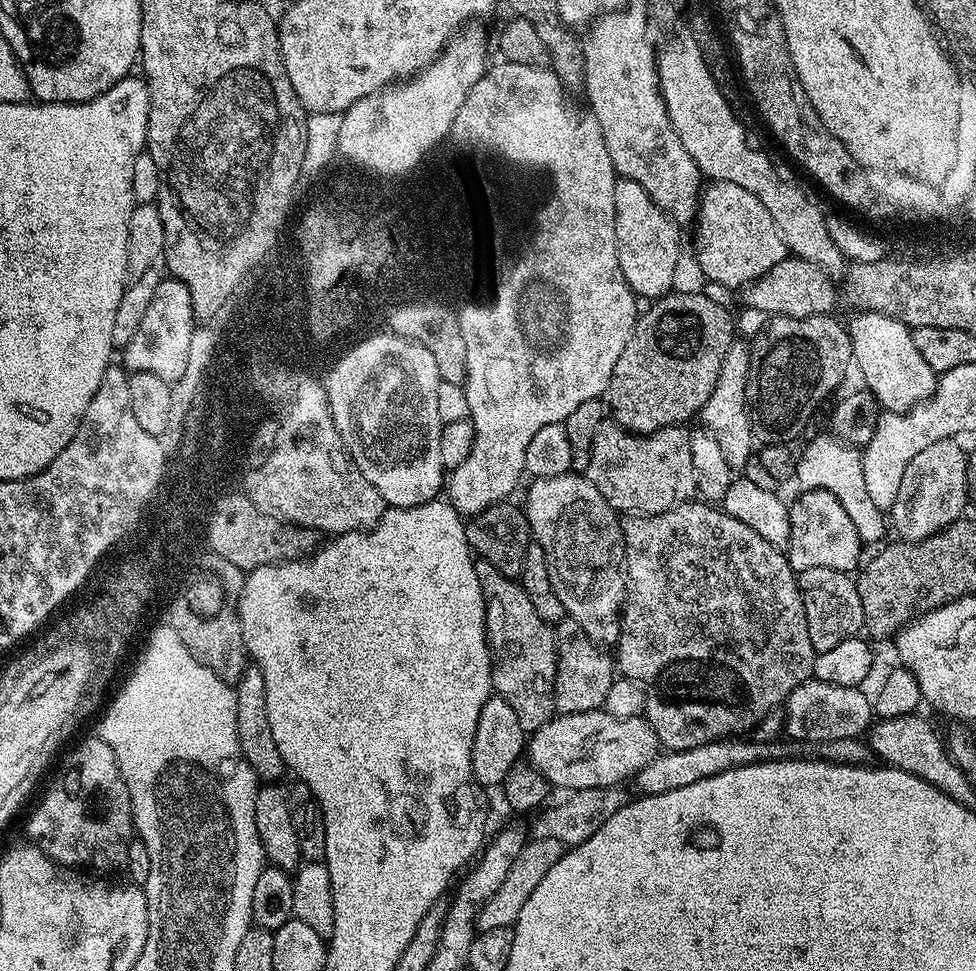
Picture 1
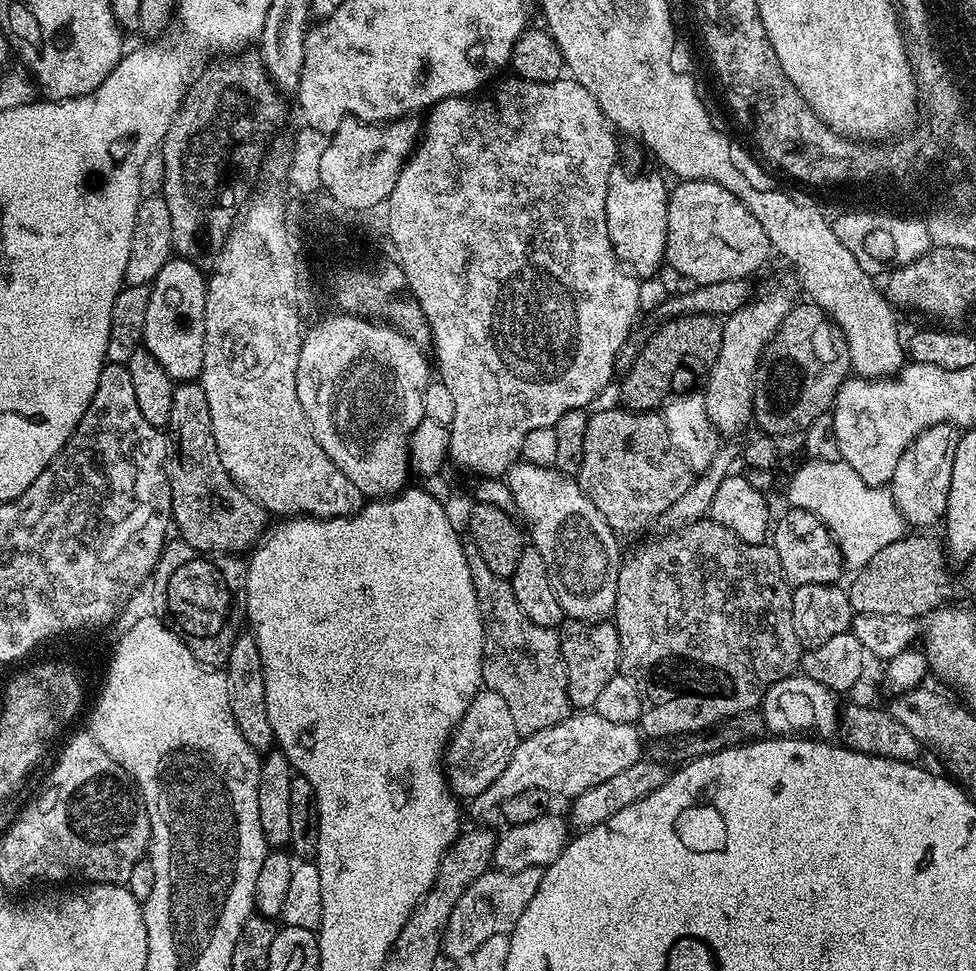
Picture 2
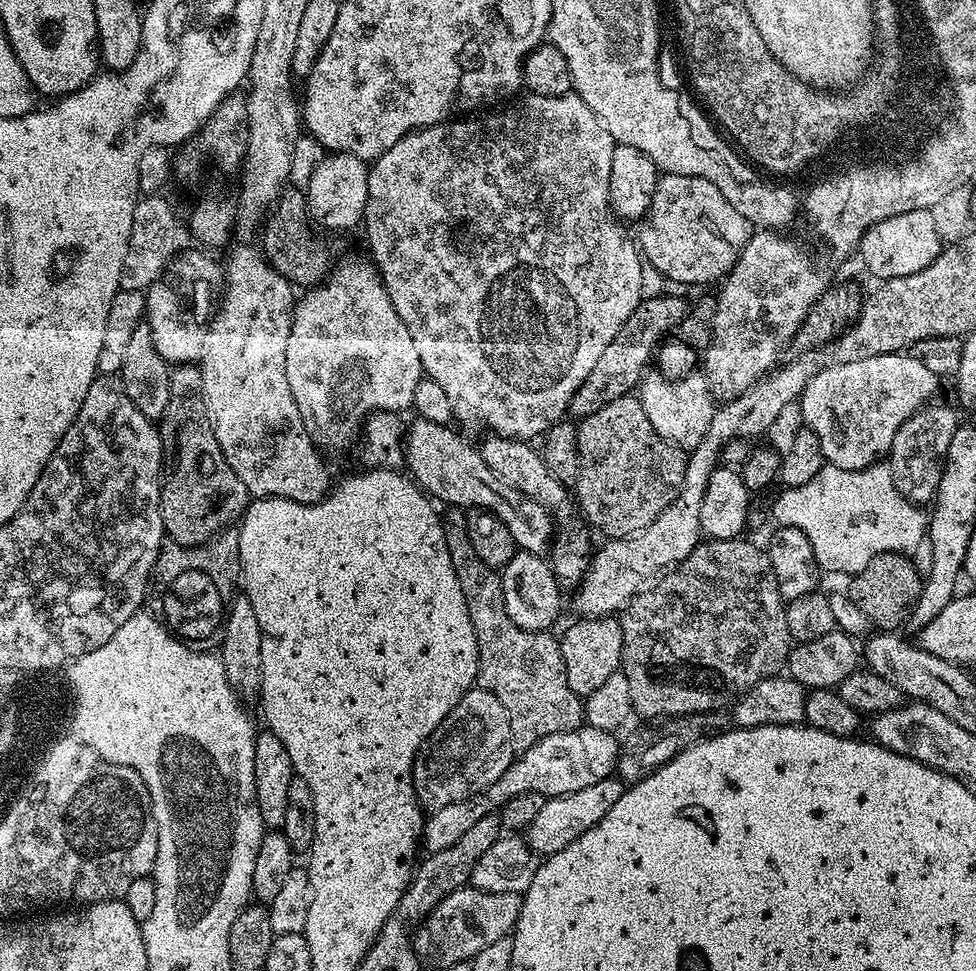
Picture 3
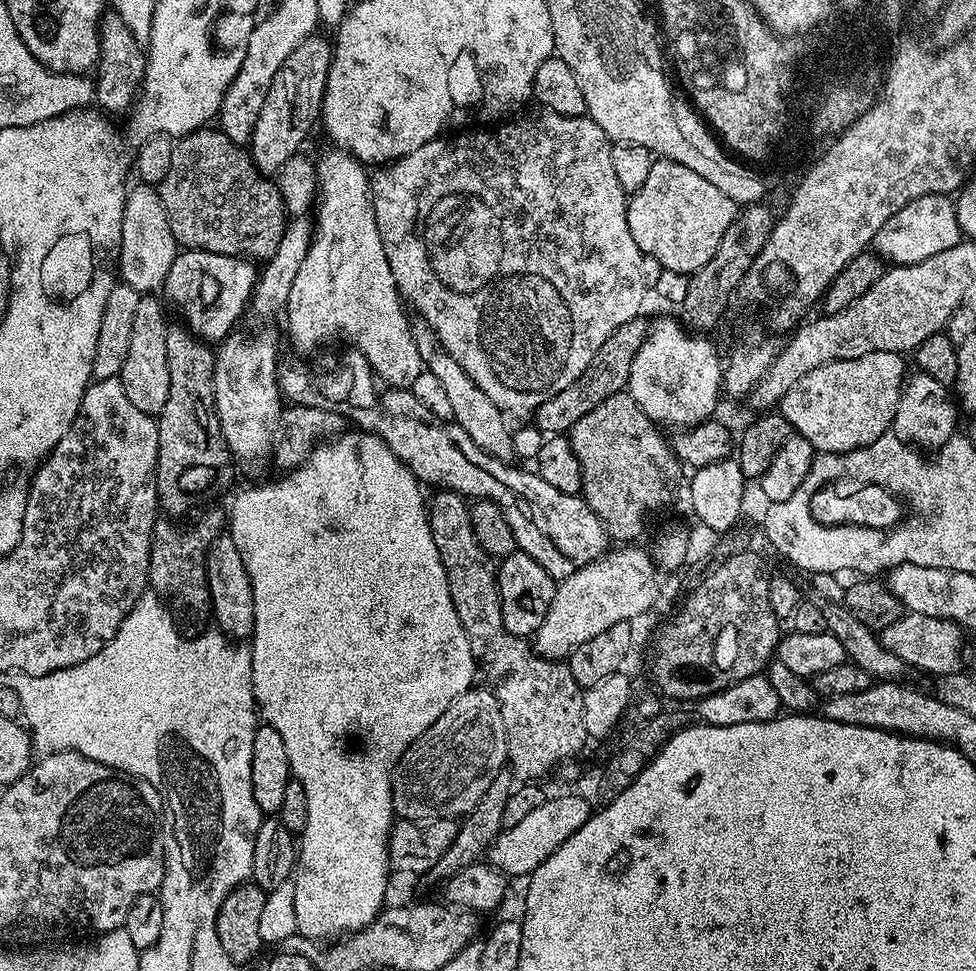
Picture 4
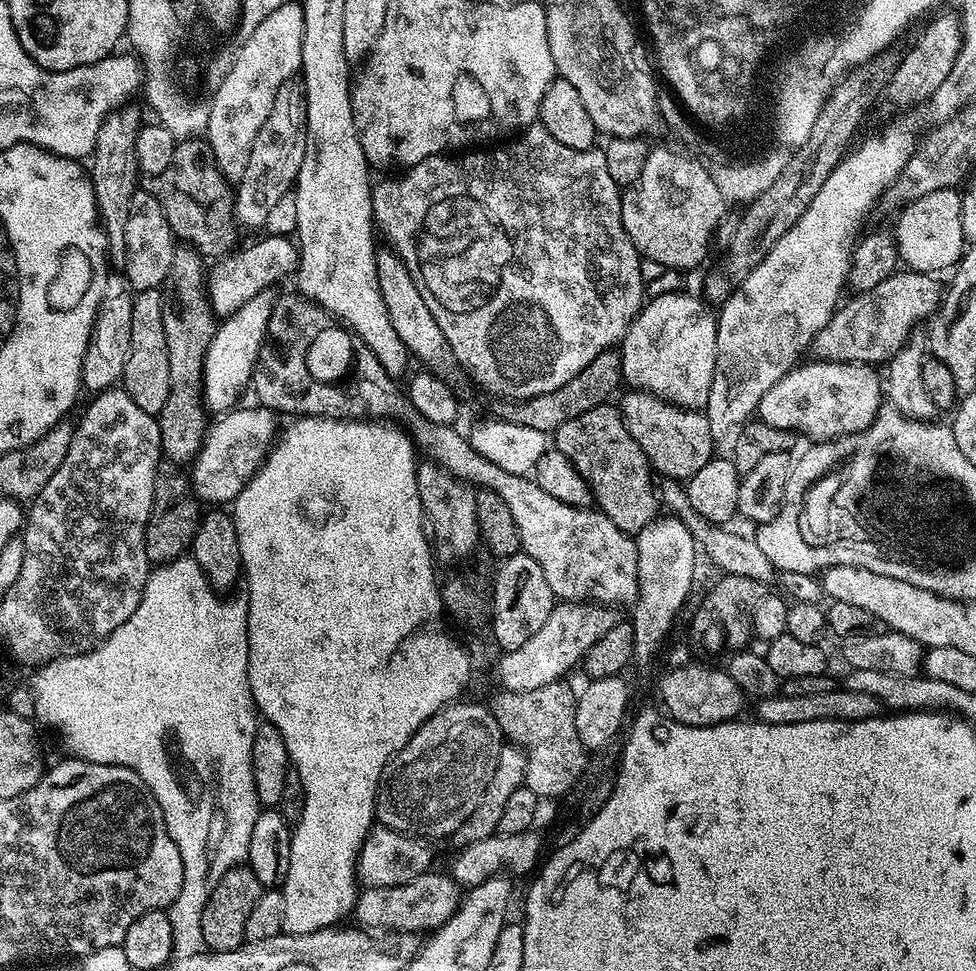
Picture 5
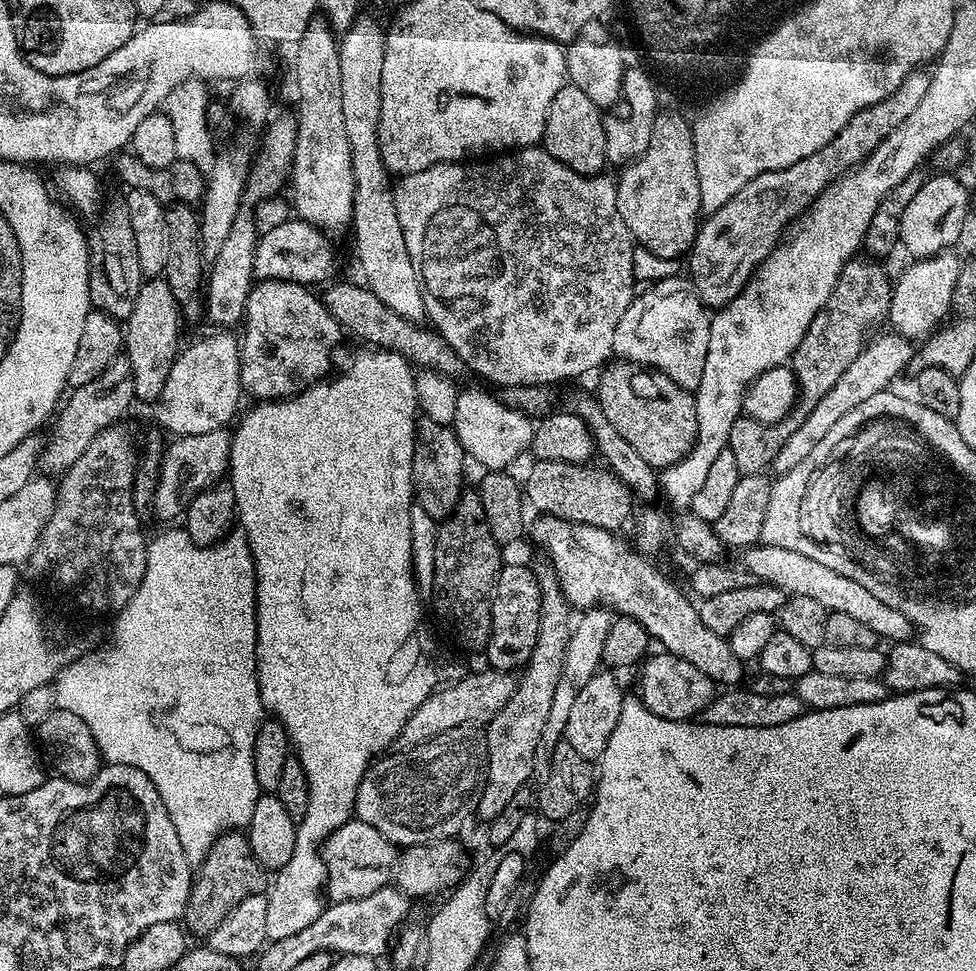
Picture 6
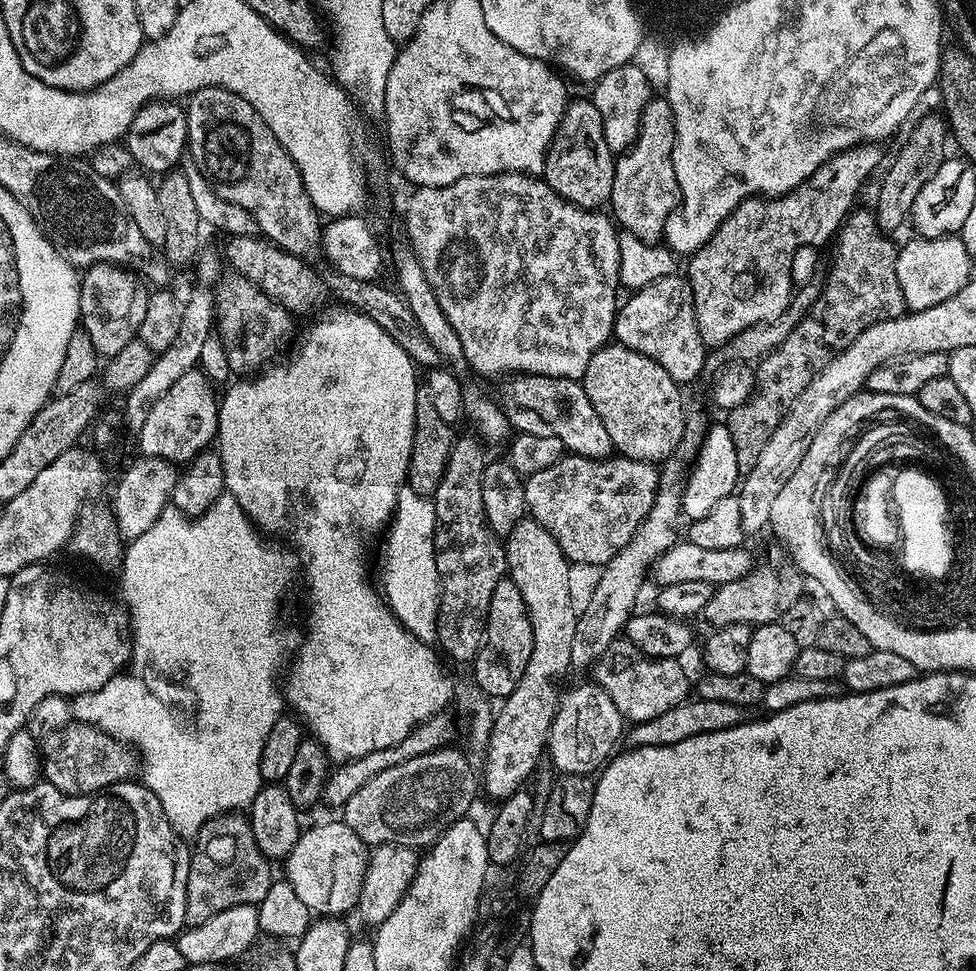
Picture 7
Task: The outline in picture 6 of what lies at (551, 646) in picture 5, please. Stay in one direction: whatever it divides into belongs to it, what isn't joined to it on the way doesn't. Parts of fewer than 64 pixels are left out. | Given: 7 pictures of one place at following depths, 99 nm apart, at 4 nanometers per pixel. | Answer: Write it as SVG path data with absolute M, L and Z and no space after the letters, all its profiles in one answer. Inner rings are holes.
M483 670L476 672L473 676L464 676L457 684L441 686L410 714L406 726L398 734L395 747L400 750L416 748L420 744L425 744L432 736L442 734L446 730L454 730L463 724L473 722L487 722L510 702L510 698L516 689L517 677L508 670ZM513 675L513 676L512 676Z

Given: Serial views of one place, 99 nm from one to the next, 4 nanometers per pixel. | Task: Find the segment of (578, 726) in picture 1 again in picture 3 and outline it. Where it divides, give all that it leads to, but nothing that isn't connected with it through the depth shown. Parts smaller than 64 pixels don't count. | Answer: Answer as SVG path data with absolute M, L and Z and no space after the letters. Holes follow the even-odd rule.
M587 726L570 728L566 732L555 732L542 738L538 743L523 749L513 759L506 774L502 774L498 782L490 782L486 790L435 809L424 821L423 847L431 853L446 850L446 846L454 846L454 842L458 842L458 838L462 838L462 834L466 834L466 830L478 822L478 818L499 813L500 807L510 802L514 794L537 792L551 798L574 794L574 790L583 790L593 782L602 782L602 778L617 771L617 749L618 740L613 733Z

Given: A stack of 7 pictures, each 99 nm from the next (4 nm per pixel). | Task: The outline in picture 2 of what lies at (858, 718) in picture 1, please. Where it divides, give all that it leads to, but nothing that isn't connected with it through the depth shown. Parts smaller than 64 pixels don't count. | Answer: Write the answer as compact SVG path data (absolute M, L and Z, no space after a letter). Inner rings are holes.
M793 674L774 682L766 690L763 700L760 701L759 712L765 718L765 726L769 733L780 738L832 738L837 735L840 726L842 704L839 704L837 693L831 692L822 682L814 682L814 678L803 674Z

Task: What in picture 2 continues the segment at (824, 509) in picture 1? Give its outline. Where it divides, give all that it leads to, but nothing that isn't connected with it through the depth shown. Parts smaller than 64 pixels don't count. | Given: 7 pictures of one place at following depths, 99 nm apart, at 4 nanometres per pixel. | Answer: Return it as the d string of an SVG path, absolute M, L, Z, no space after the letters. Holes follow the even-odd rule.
M789 507L787 511L771 529L770 547L778 554L778 562L789 585L837 583L841 579L840 572L845 571L844 559L828 527L817 516L801 508Z

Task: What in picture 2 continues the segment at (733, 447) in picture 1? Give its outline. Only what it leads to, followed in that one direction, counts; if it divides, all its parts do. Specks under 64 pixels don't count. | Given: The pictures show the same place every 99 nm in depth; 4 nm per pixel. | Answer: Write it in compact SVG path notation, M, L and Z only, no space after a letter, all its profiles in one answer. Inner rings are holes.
M768 280L760 288L760 293L753 295L747 304L734 310L723 321L722 346L718 346L718 358L707 369L708 385L702 388L706 402L706 414L714 422L721 437L728 438L753 423L752 403L756 385L756 367L768 341L772 340L778 326L790 314L797 303L798 288L795 283L787 284L784 280Z

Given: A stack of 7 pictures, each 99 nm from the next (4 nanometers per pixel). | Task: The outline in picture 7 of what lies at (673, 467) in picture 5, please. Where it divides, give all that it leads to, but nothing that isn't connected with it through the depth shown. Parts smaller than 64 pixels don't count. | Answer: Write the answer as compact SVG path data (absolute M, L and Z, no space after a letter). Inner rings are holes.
M609 342L596 351L594 358L590 358L590 366L586 366L582 383L591 405L597 410L603 426L606 426L606 431L610 434L615 451L619 455L630 460L664 462L679 449L686 427L684 400L680 397L682 388L674 378L670 378L670 374L666 374L666 370L662 370L662 366L658 366L658 362L646 358L646 354L630 350L624 344Z

